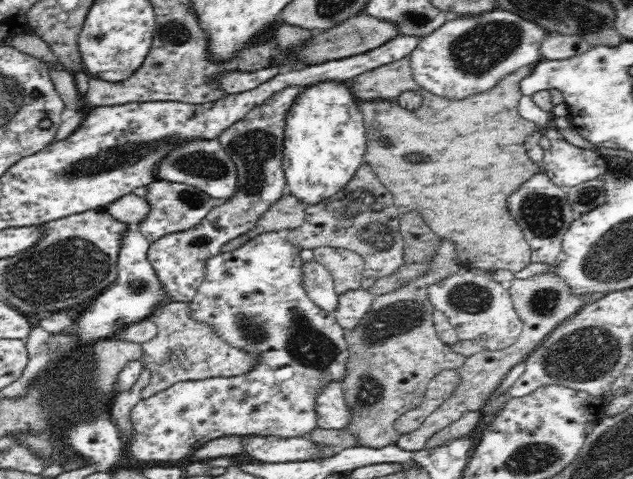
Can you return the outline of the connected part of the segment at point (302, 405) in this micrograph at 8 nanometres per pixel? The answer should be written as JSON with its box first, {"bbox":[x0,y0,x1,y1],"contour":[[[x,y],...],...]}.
{"bbox":[126,232,349,461],"contour":[[[280,232],[261,233],[257,237],[247,241],[245,245],[241,245],[239,249],[229,250],[229,252],[221,252],[216,256],[207,259],[205,264],[205,279],[197,288],[195,298],[189,302],[192,310],[192,319],[198,323],[209,325],[218,337],[230,343],[232,347],[241,349],[245,352],[253,352],[260,357],[260,361],[256,367],[249,371],[246,375],[236,377],[213,377],[207,380],[198,381],[181,381],[171,385],[167,389],[155,393],[147,399],[142,399],[133,406],[130,413],[130,423],[132,423],[133,437],[131,443],[126,448],[131,451],[133,457],[139,461],[179,461],[185,457],[194,455],[194,451],[203,447],[205,443],[215,439],[227,436],[275,436],[281,439],[297,438],[309,436],[311,431],[318,427],[317,412],[315,412],[315,397],[317,393],[332,382],[342,382],[348,375],[349,350],[346,343],[347,331],[344,331],[334,317],[334,313],[324,311],[321,307],[308,297],[305,288],[303,288],[303,260],[299,256],[300,248],[285,240]]]}

